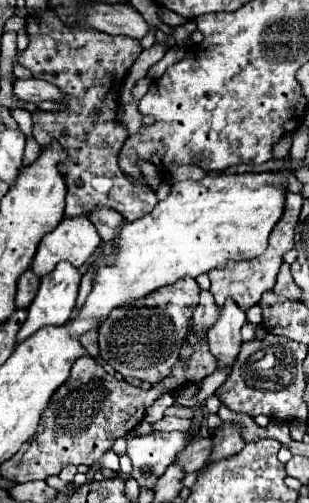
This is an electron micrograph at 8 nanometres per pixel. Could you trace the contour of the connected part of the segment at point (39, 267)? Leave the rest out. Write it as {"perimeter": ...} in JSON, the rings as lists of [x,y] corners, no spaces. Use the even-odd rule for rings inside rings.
{"perimeter":[[[86,217],[64,219],[54,231],[50,231],[38,245],[32,261],[32,271],[42,279],[60,261],[68,261],[74,267],[84,265],[96,247],[102,245],[100,235]]]}

